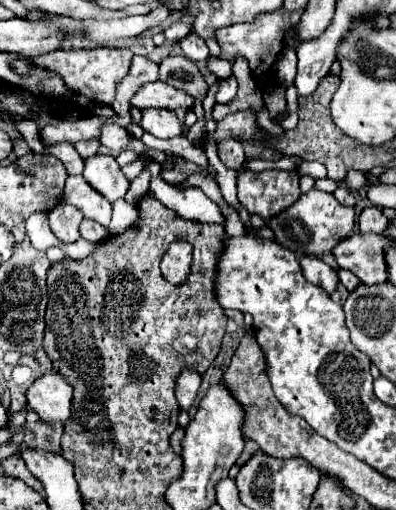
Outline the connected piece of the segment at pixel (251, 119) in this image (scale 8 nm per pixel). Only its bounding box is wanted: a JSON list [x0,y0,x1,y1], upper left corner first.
[212,110,256,142]

